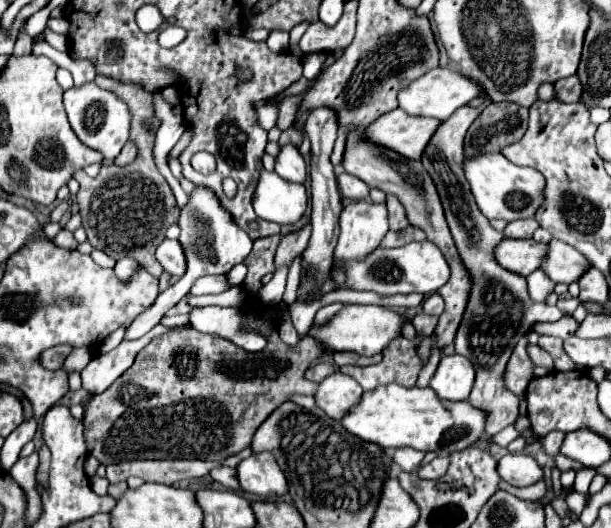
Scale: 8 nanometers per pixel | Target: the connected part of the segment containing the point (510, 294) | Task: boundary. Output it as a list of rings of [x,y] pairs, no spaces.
[[[460,107],[452,115],[452,119],[446,119],[440,125],[440,129],[436,131],[436,135],[432,137],[432,143],[428,143],[422,163],[438,187],[448,227],[452,231],[460,259],[470,275],[470,283],[472,283],[470,297],[468,297],[468,305],[466,305],[462,323],[458,327],[454,345],[458,345],[456,351],[460,355],[468,357],[472,361],[472,365],[476,365],[476,385],[470,393],[470,401],[478,409],[482,407],[488,411],[488,437],[494,437],[504,427],[516,425],[516,421],[520,417],[520,411],[518,411],[520,397],[514,395],[506,387],[506,381],[504,381],[506,365],[510,361],[510,355],[512,355],[518,339],[528,331],[528,327],[532,323],[558,319],[560,311],[556,307],[532,301],[528,295],[526,277],[504,269],[496,261],[494,251],[500,245],[500,241],[504,241],[504,233],[496,231],[490,225],[490,221],[480,213],[480,209],[470,193],[468,179],[464,177],[464,161],[466,161],[464,137],[478,113],[480,113],[480,109]]]

